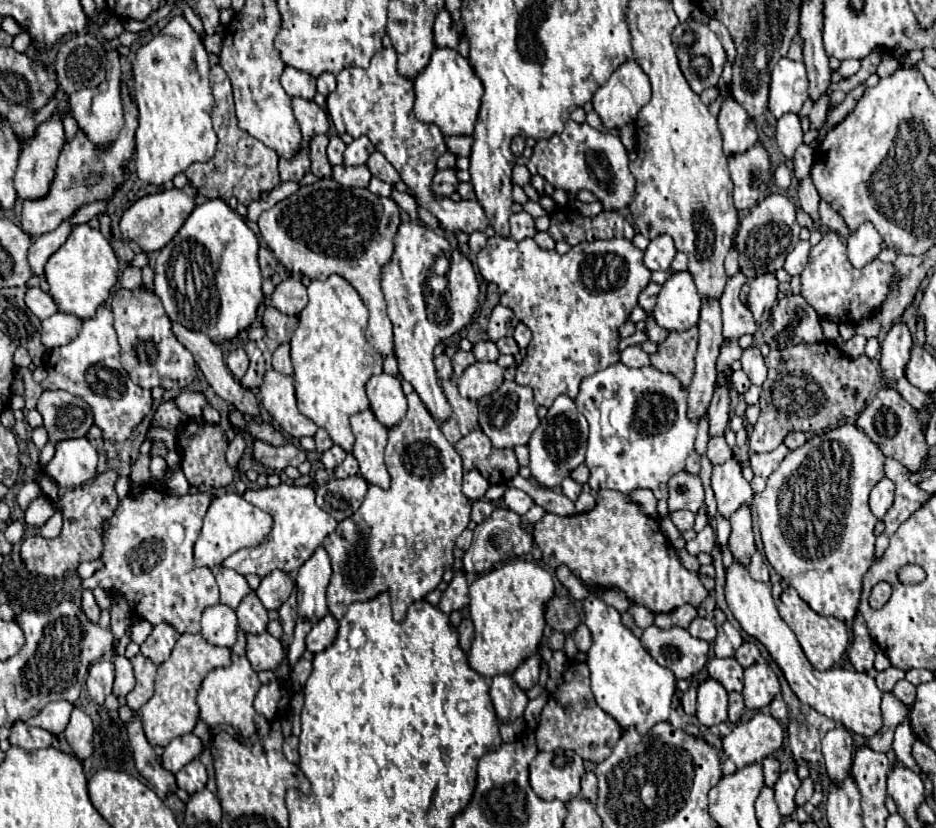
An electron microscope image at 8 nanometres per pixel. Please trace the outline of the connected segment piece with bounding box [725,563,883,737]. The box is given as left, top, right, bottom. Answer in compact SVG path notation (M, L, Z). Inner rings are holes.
M733 563L727 569L725 599L727 599L727 605L733 611L735 619L739 621L741 629L765 645L765 649L769 651L773 661L783 671L789 687L805 705L811 705L821 715L827 715L829 719L845 725L849 731L855 731L863 737L873 737L881 729L879 705L881 705L883 693L875 685L875 679L869 677L867 673L857 673L853 669L843 669L843 667L835 667L835 669L827 669L827 671L819 671L819 669L811 667L795 633L779 617L777 605L771 597L771 587L761 581L751 579L749 569L745 565Z

